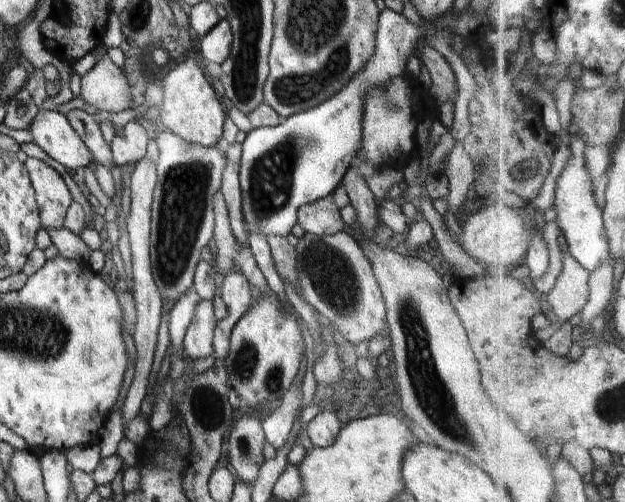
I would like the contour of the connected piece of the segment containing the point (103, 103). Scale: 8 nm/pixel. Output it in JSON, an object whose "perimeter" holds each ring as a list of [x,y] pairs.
{"perimeter":[[[108,55],[81,79],[81,95],[99,111],[122,112],[131,108],[132,90],[121,68]]]}

